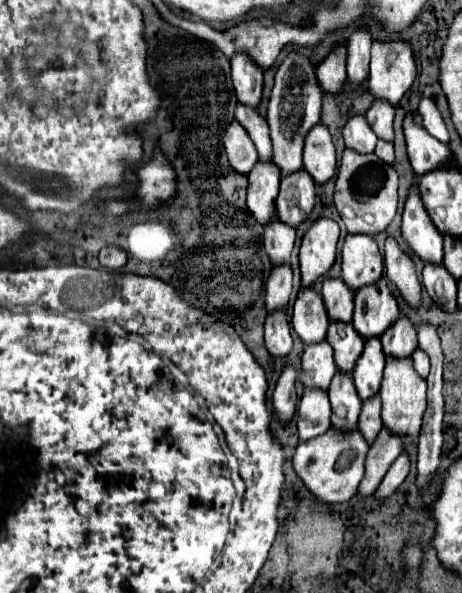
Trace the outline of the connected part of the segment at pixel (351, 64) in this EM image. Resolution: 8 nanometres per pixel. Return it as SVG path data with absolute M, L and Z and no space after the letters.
M357 31L347 43L347 79L353 85L361 85L369 75L369 51L371 37L367 31Z

